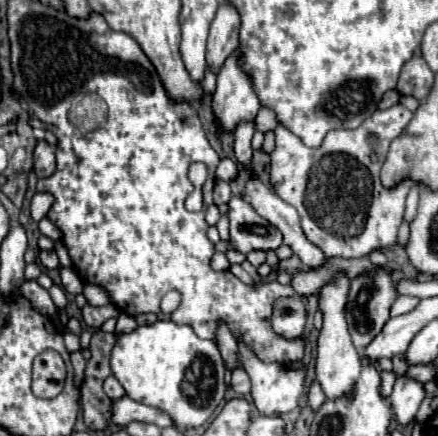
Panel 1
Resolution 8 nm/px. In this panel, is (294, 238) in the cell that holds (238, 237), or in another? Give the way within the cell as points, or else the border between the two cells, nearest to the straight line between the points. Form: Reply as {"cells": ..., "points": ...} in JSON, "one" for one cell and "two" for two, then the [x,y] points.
{"cells":"two","points":[[243,197],[245,202],[249,202],[255,208],[259,216],[268,220],[281,231],[283,237],[282,244]]}

